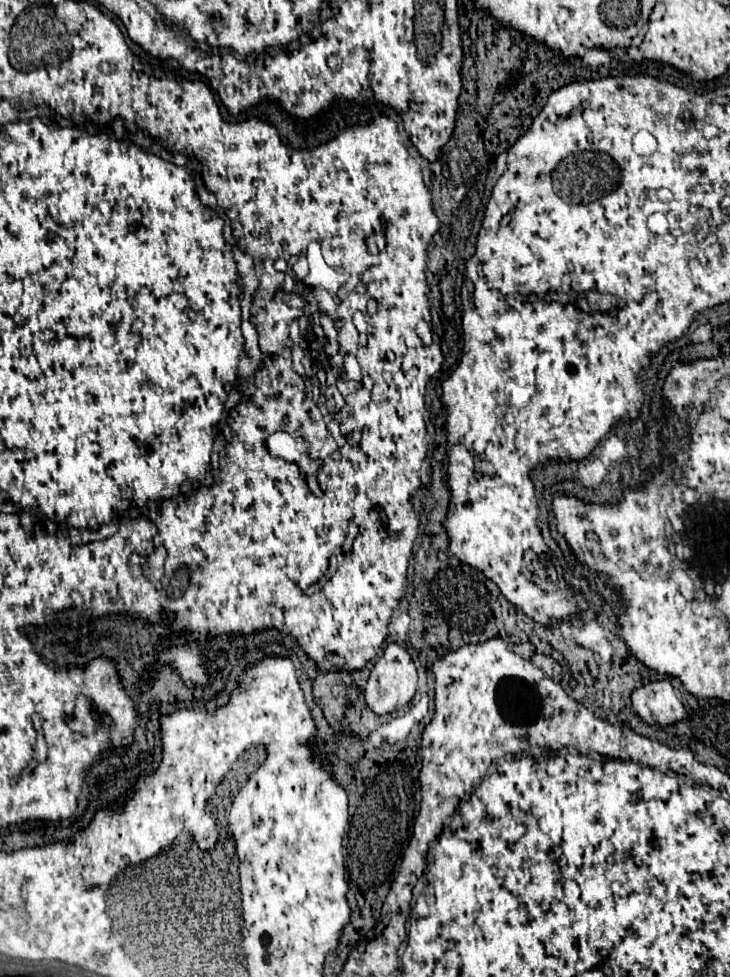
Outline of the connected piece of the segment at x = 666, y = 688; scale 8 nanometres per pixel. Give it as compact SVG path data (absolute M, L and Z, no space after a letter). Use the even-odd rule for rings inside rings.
M652 681L632 691L632 709L648 725L672 725L686 715L670 681Z

